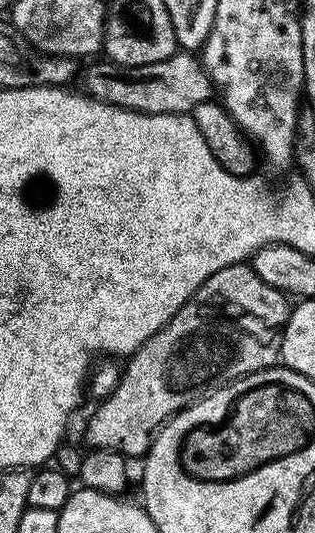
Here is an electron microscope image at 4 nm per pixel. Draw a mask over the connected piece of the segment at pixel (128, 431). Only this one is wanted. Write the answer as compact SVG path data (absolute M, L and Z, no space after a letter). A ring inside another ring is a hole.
M246 264L220 268L134 354L121 371L116 388L101 399L86 422L87 447L114 450L127 459L141 459L156 431L173 414L214 390L249 374L269 370L280 358L281 327L290 317L287 299L272 284L264 284Z

